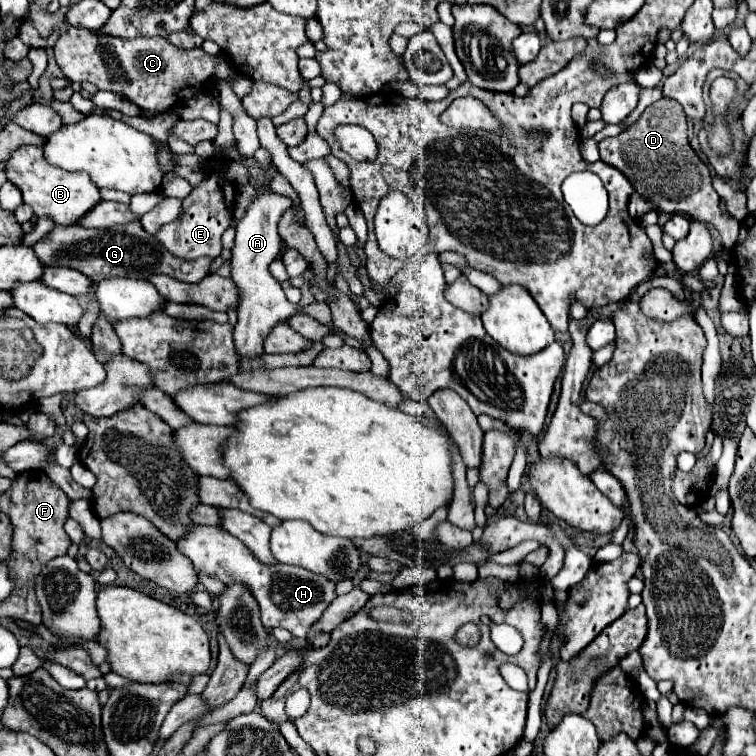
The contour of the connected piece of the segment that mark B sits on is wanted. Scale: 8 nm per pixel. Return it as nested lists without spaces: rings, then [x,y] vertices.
[[[19,147],[9,161],[5,161],[7,165],[7,179],[11,183],[15,183],[21,193],[23,193],[23,201],[27,205],[31,205],[33,213],[37,217],[51,217],[57,221],[57,225],[75,225],[79,223],[89,209],[93,209],[99,201],[99,187],[89,179],[87,173],[71,173],[59,167],[53,167],[51,163],[47,163],[43,149],[41,147]]]

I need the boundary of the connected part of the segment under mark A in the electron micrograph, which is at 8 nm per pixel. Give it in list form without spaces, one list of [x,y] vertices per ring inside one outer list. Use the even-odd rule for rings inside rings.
[[[257,189],[257,197],[249,203],[243,219],[237,223],[237,239],[233,247],[233,259],[231,259],[231,277],[241,291],[241,301],[237,307],[239,321],[233,333],[239,361],[245,357],[247,359],[261,357],[265,353],[263,341],[273,329],[273,325],[297,313],[297,305],[285,299],[285,293],[279,281],[269,273],[269,263],[281,253],[281,237],[277,233],[277,223],[291,205],[293,203],[289,197]]]

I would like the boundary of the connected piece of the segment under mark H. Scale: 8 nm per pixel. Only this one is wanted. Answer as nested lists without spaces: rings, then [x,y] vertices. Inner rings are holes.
[[[195,525],[191,531],[177,541],[177,547],[183,555],[187,555],[197,571],[205,571],[211,577],[223,583],[243,583],[247,585],[261,607],[261,621],[267,629],[283,627],[291,631],[295,637],[305,639],[311,625],[323,615],[323,611],[331,605],[335,595],[335,585],[323,575],[315,575],[307,569],[293,567],[293,565],[273,565],[267,567],[259,563],[253,553],[233,535],[229,535],[221,527],[203,527]]]

